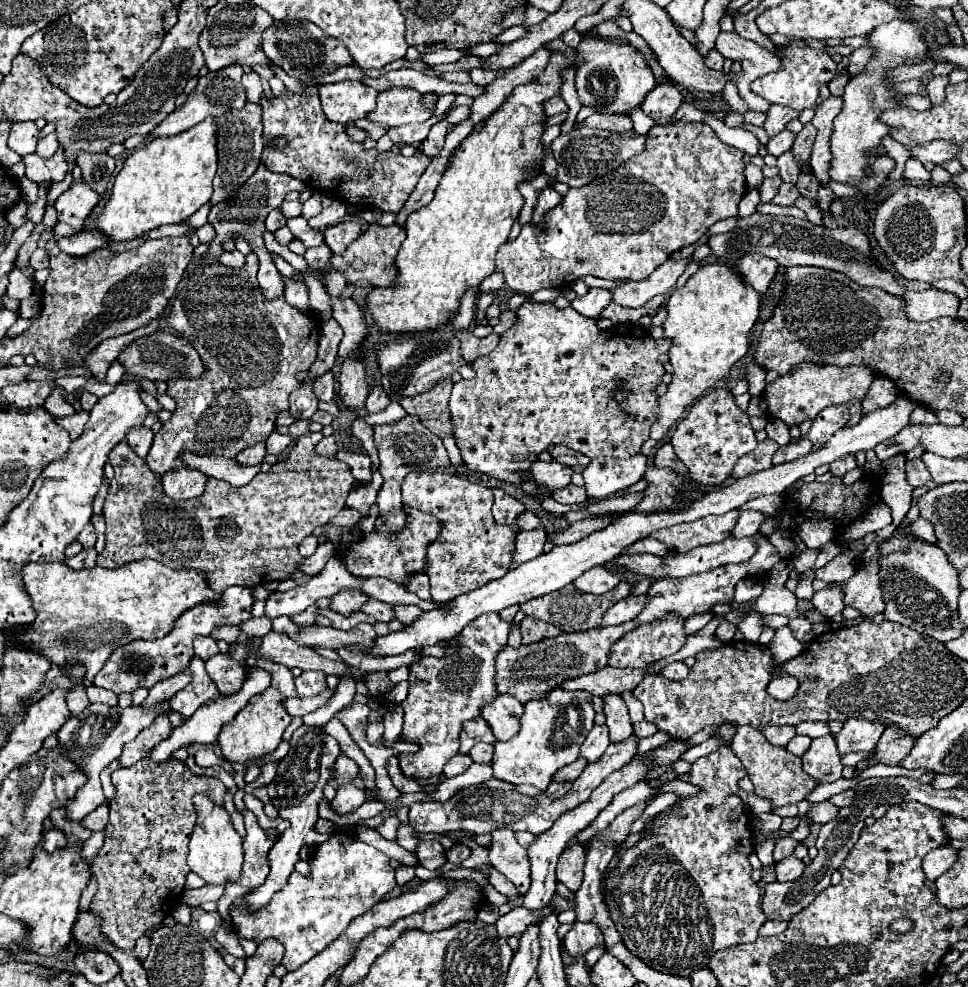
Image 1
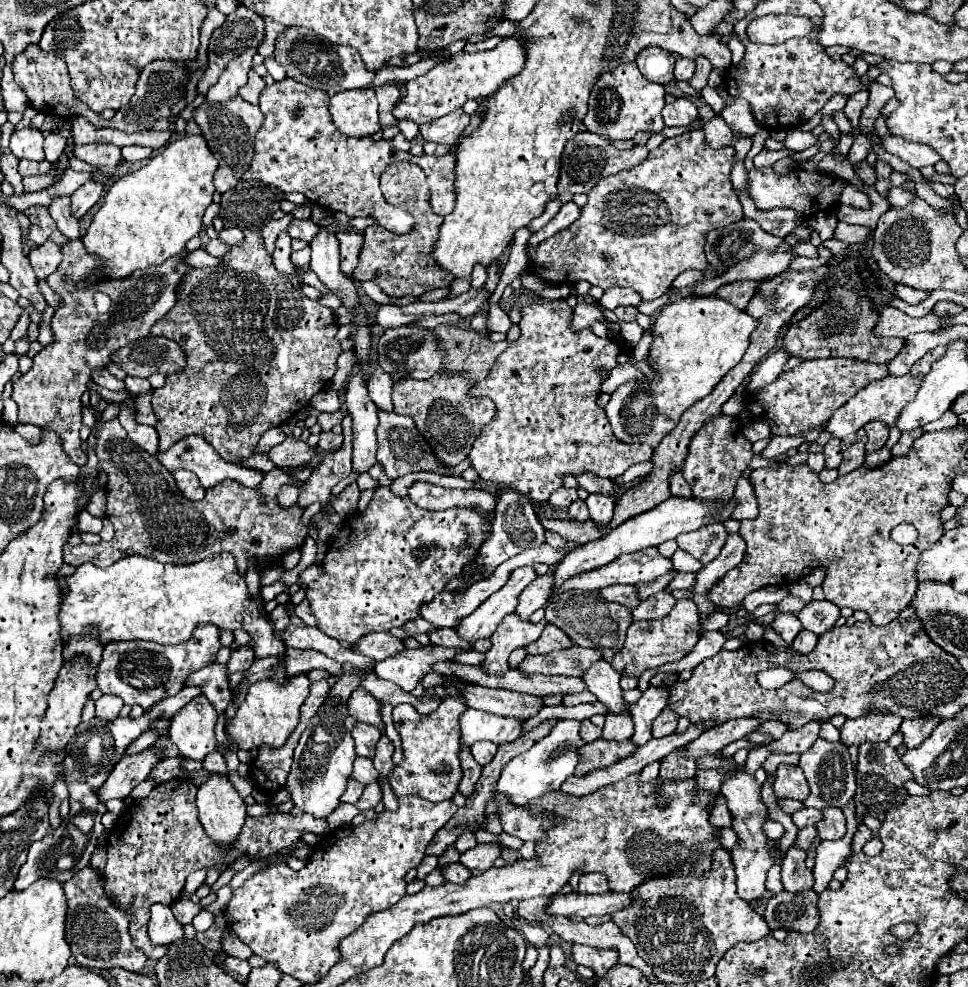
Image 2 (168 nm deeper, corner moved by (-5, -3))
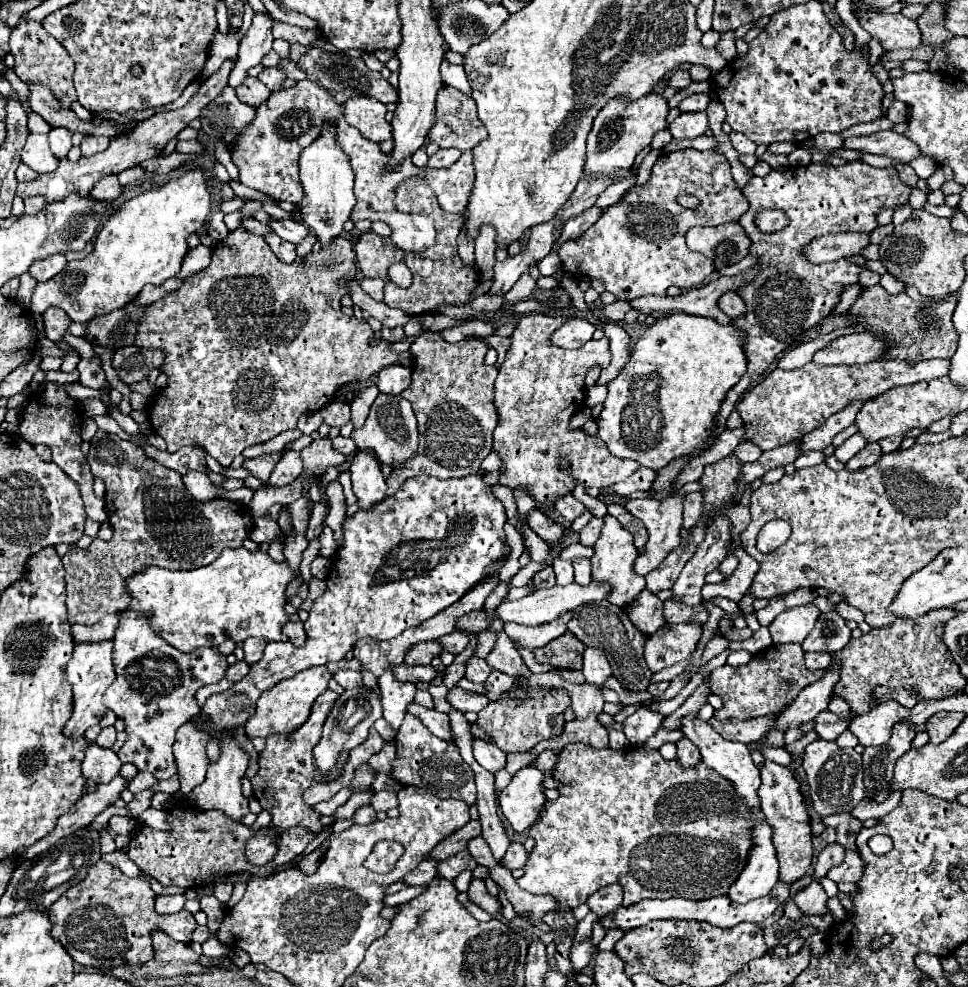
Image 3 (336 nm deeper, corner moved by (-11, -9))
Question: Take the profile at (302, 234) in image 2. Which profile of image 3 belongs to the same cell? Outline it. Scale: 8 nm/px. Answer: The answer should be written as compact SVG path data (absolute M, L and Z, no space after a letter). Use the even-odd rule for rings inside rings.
M270 219L268 225L270 225L272 233L276 233L278 237L292 241L292 243L300 243L308 233L306 225L298 219L296 221L294 219Z

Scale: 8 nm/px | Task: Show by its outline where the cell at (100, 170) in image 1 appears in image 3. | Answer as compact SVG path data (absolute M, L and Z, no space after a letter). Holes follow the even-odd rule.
M84 137L80 143L82 155L94 155L98 151L104 151L106 147L108 147L108 139L102 139L102 137Z

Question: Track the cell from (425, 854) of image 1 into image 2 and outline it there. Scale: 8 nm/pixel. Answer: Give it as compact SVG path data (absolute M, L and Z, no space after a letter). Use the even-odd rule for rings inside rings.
M448 863L440 871L442 871L442 875L444 875L446 881L458 883L458 885L464 883L470 877L470 869L464 869L464 865L460 865L460 863Z

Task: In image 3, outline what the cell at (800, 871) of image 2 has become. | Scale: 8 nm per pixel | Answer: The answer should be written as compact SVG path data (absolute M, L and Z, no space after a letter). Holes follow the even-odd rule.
M810 883L806 889L802 889L800 893L796 893L794 903L798 905L798 909L804 915L826 915L828 913L828 895L822 889L820 883Z

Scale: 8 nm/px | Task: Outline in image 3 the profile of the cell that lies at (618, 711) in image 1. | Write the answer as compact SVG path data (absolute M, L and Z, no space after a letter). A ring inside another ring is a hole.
M586 647L582 673L588 683L600 683L600 685L610 677L612 667L606 659L606 653L600 647Z

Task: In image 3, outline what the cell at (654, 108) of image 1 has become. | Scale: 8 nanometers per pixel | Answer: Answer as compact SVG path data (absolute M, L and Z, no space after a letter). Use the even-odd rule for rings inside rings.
M686 113L680 115L674 123L668 125L674 139L694 139L706 133L708 129L708 117L706 113Z

